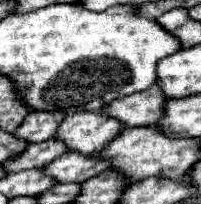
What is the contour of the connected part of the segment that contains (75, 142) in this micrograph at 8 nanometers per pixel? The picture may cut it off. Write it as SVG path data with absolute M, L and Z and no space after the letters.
M75 112L63 118L53 138L61 140L69 152L95 154L123 128L121 122L113 122L113 118L99 112Z

